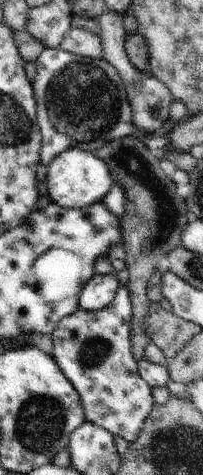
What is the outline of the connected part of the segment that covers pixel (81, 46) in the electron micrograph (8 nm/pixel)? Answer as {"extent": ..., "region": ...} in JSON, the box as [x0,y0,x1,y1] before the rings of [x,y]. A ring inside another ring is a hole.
{"extent":[58,27,104,59],"region":[[[71,27],[58,46],[61,50],[90,59],[103,59],[104,48],[99,35],[81,27]]]}

